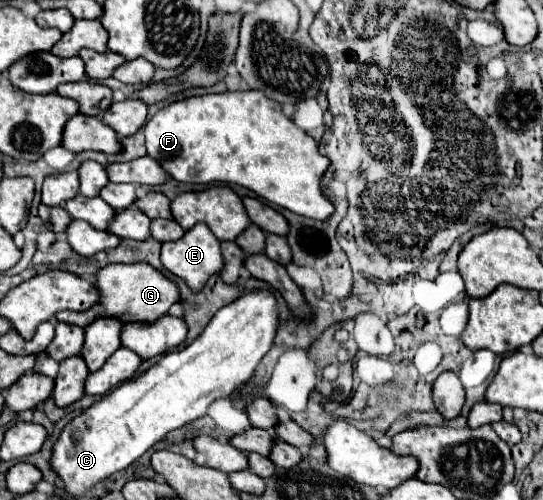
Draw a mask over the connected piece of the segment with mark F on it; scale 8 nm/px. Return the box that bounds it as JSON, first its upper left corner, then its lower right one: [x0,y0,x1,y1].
[146,91,334,219]

